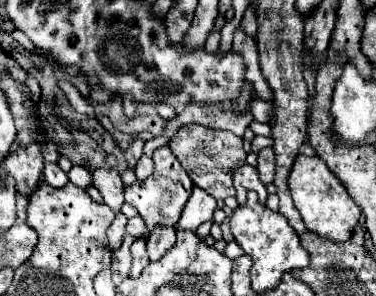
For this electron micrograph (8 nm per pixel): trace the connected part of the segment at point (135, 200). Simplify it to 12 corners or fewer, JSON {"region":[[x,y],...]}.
{"region":[[169,147],[153,153],[155,171],[125,195],[147,223],[175,227],[193,181]]}

